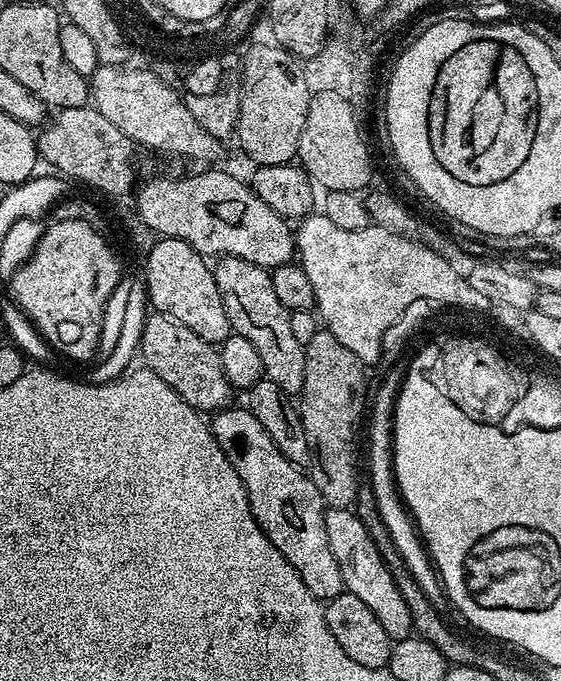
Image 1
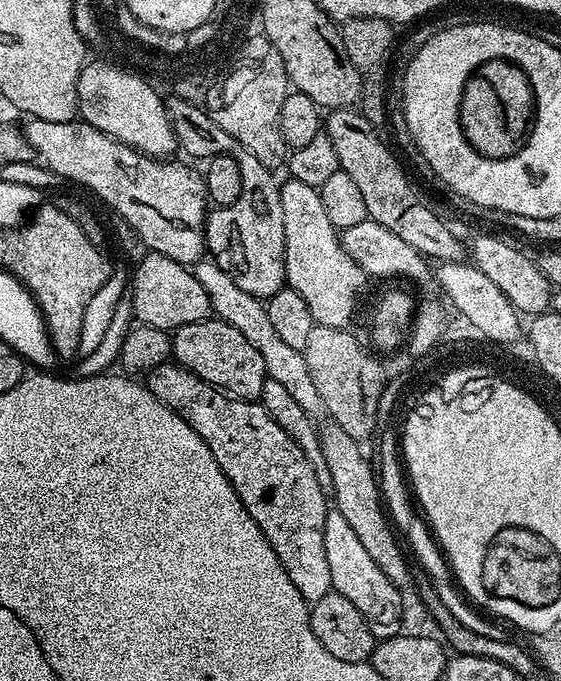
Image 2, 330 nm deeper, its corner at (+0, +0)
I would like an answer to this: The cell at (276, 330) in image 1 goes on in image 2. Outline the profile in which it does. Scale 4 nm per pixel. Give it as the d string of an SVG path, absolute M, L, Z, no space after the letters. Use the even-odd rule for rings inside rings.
M331 422L325 424L325 428L319 429L320 445L322 454L326 457L326 466L330 469L330 479L334 482L334 490L330 496L334 501L335 511L340 512L342 518L346 518L346 522L350 522L355 536L362 541L362 546L369 552L370 558L374 558L378 570L382 570L382 574L386 574L386 578L390 578L390 582L394 582L396 588L407 589L407 584L409 587L413 583L414 572L408 569L409 557L398 539L396 528L390 523L389 515L381 499L380 485L373 461L371 464L364 457L364 452L360 449L363 447L354 438L350 438L346 430L342 430L337 424Z

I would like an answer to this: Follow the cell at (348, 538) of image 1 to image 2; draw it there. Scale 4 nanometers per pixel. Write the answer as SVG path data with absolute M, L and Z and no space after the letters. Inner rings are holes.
M329 510L326 514L324 541L332 591L342 594L342 598L347 598L362 613L362 618L368 620L370 634L374 634L377 641L401 635L400 619L404 616L401 589L396 588L394 582L390 582L390 578L382 574L382 570L378 570L374 558L370 558L369 552L362 546L362 541L355 536L350 522L346 522L346 518L342 518L340 512Z

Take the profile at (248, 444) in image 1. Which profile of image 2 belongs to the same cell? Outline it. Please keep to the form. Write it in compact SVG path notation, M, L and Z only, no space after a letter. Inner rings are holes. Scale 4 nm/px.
M178 363L153 368L147 373L146 386L154 398L170 406L210 446L214 462L218 462L222 474L234 486L250 518L266 534L266 542L274 546L274 554L278 554L278 562L290 574L290 582L298 586L298 594L304 600L315 602L331 592L324 541L330 500L322 486L318 486L314 469L306 462L306 454L298 450L294 438L270 418L263 404L229 396Z

